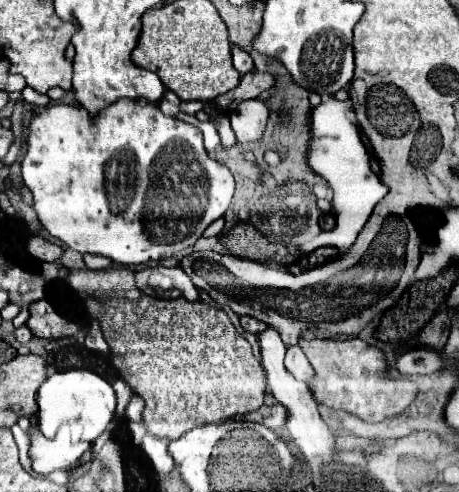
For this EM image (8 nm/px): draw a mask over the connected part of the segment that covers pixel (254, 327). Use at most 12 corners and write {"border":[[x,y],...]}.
{"border":[[252,316],[240,318],[244,330],[260,334],[266,328],[264,322]]}

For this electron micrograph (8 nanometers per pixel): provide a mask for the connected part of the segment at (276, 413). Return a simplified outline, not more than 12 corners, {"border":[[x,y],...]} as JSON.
{"border":[[282,404],[266,408],[266,426],[278,430],[286,420]]}

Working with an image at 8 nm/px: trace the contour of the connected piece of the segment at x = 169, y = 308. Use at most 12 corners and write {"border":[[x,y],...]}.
{"border":[[72,270],[152,436],[264,404],[222,308]]}

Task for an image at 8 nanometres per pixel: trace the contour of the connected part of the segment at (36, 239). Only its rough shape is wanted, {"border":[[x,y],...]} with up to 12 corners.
{"border":[[40,236],[28,240],[26,250],[42,262],[56,262],[64,252]]}

